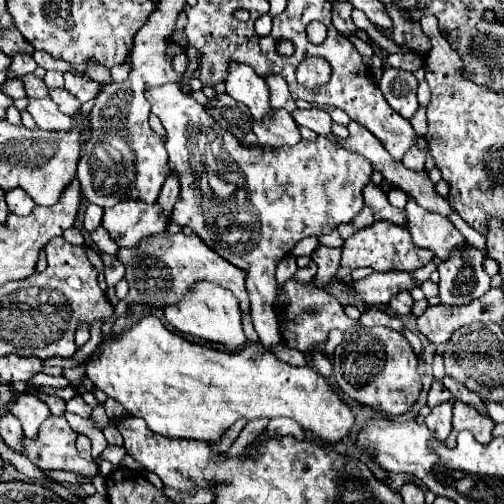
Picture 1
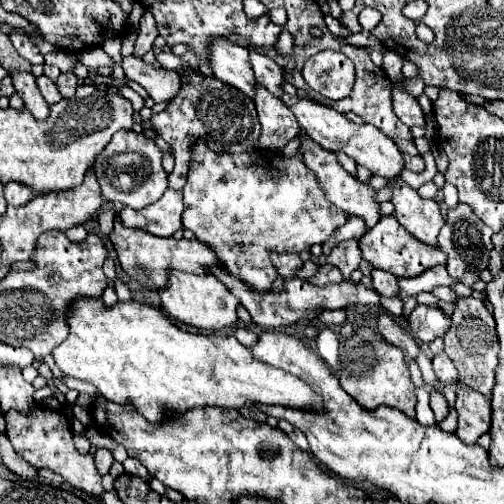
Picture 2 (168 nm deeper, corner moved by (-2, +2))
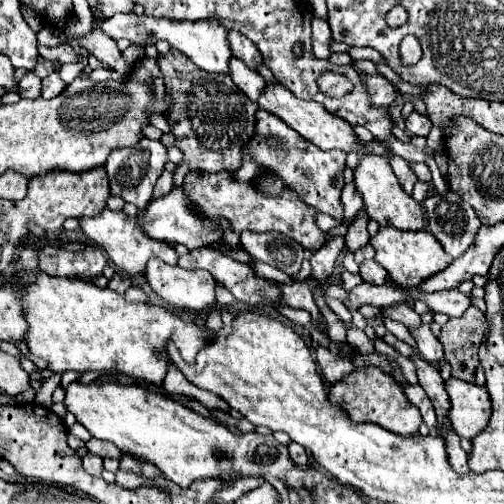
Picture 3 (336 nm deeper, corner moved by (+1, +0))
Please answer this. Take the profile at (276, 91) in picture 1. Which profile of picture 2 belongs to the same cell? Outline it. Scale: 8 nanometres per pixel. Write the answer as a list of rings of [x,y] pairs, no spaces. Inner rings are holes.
[[[250,50],[250,64],[256,76],[256,82],[262,84],[268,92],[282,96],[280,84],[284,82],[284,72],[280,72],[280,66],[276,66],[274,60],[270,60],[266,54],[260,54],[256,50]]]

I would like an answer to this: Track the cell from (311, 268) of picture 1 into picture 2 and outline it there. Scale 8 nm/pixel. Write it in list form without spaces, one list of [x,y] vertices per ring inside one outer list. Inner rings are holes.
[[[348,240],[344,244],[338,244],[328,256],[324,254],[320,256],[320,264],[336,266],[342,272],[346,282],[350,282],[350,274],[358,268],[360,260],[362,260],[362,252],[360,252],[358,240]]]

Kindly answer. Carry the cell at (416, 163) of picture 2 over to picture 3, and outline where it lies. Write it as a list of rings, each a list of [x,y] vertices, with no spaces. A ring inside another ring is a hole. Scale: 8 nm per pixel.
[[[393,156],[389,162],[391,162],[391,168],[393,168],[395,176],[399,178],[401,186],[405,188],[405,192],[407,192],[407,194],[411,194],[411,190],[413,190],[415,182],[417,182],[417,176],[413,174],[413,170],[411,170],[409,162],[407,162],[407,160],[403,160],[403,158],[399,158],[399,156]]]

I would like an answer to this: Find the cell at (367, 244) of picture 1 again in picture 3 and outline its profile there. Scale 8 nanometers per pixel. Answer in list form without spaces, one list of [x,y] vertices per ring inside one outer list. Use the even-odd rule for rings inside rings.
[[[385,226],[385,228],[379,228],[379,232],[371,238],[369,244],[375,248],[375,260],[389,272],[389,278],[399,286],[409,286],[409,288],[419,286],[425,278],[447,268],[453,262],[453,258],[445,254],[437,238],[433,238],[433,234],[429,234],[427,230],[403,232],[403,230],[397,230],[395,226]]]

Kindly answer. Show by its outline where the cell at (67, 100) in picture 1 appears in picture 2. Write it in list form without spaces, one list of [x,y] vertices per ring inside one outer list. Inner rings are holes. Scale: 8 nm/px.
[[[46,76],[36,78],[36,86],[40,88],[40,94],[44,96],[44,100],[46,100],[48,104],[56,104],[56,100],[62,100],[62,96],[58,94],[56,84],[54,84],[50,78],[46,78]]]

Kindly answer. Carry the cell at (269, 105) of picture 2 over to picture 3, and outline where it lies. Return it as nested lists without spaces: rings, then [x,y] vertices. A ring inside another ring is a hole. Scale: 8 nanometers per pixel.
[[[231,58],[231,80],[235,82],[235,86],[249,96],[249,100],[257,102],[257,98],[261,96],[261,90],[265,90],[265,80],[261,74],[249,70],[241,60]]]

